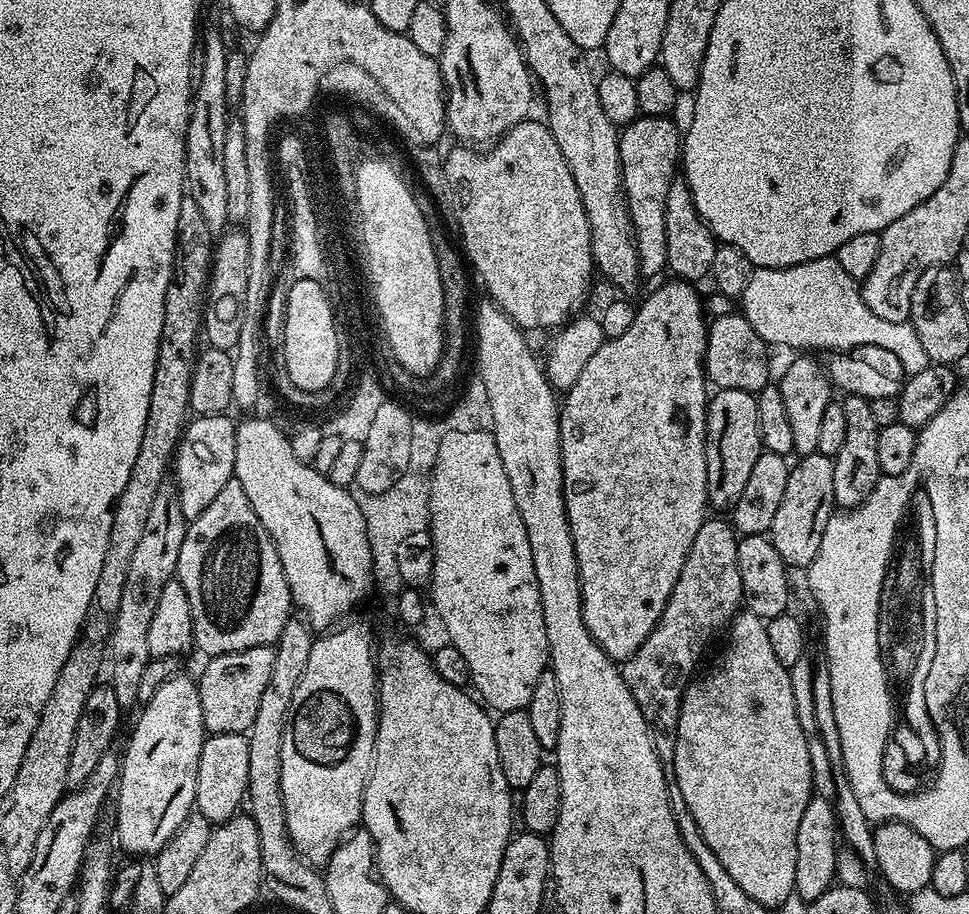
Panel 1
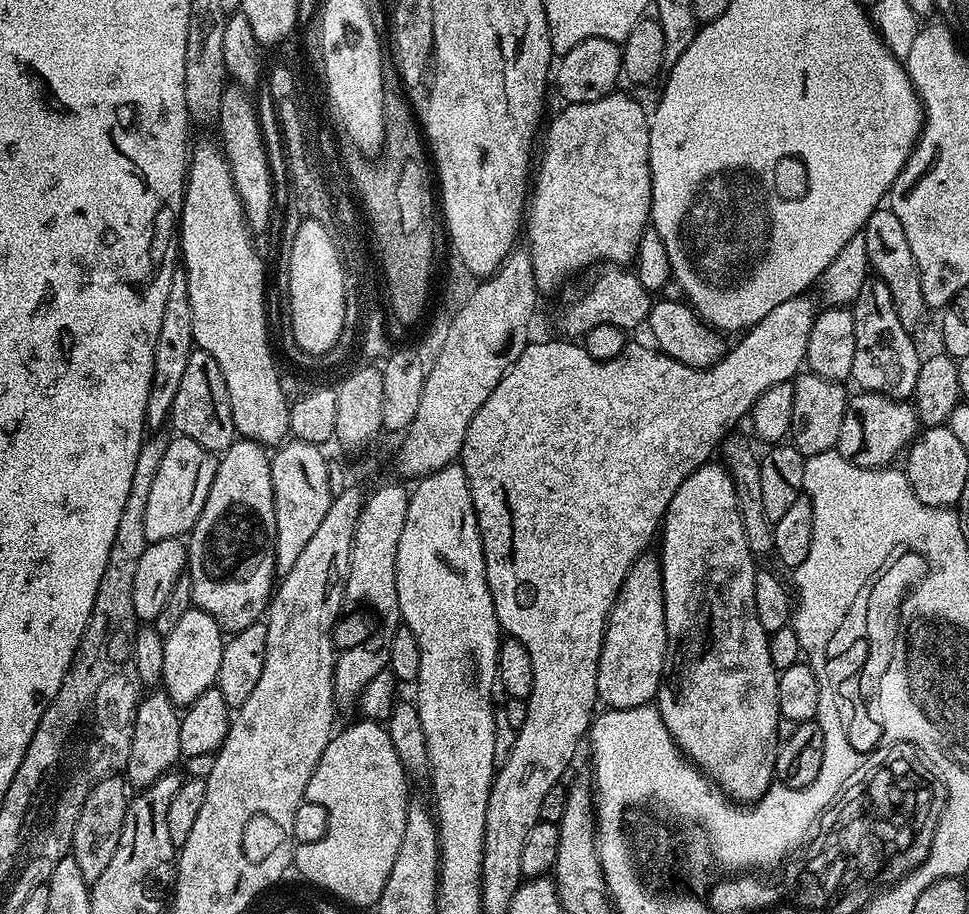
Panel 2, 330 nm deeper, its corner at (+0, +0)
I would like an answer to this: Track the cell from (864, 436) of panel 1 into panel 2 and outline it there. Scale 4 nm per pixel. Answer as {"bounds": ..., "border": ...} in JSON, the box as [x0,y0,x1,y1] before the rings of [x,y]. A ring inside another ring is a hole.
{"bounds":[851,274,922,401],"border":[[[870,274],[866,278],[866,282],[862,282],[862,290],[858,290],[858,298],[851,304],[852,317],[854,318],[854,366],[852,367],[851,383],[856,383],[857,389],[865,392],[881,392],[884,396],[892,396],[895,400],[907,401],[909,397],[915,393],[916,383],[918,382],[918,370],[920,369],[920,361],[922,352],[916,349],[913,333],[906,330],[906,326],[902,326],[902,322],[898,319],[898,310],[894,310],[894,298],[890,294],[890,286],[886,286],[886,282],[881,276]]]}

